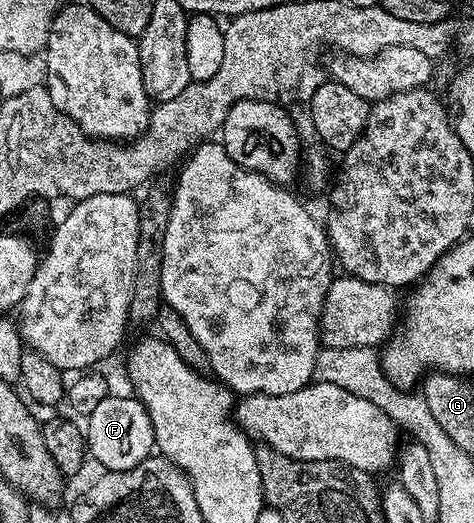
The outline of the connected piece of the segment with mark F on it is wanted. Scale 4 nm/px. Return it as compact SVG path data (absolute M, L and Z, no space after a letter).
M106 397L92 414L86 418L86 450L89 455L96 457L96 462L105 471L125 470L142 464L153 453L156 437L150 424L148 410L140 403L139 398Z

